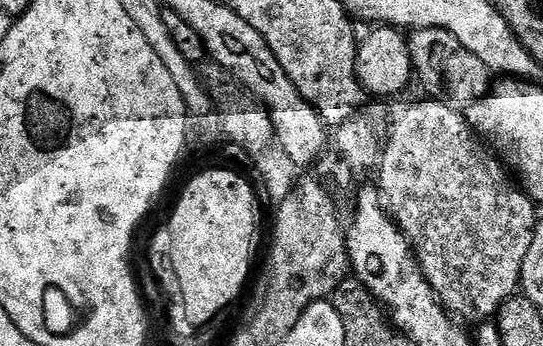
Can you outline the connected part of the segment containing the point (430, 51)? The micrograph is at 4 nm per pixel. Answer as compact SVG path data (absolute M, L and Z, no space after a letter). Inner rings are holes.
M417 29L414 30L406 38L408 53L411 56L411 68L413 77L416 82L418 80L423 84L423 89L428 98L437 101L446 101L452 107L468 107L475 101L486 96L488 90L493 85L493 73L487 69L485 63L482 62L473 52L466 50L461 45L460 40L455 35L451 35L447 30L441 29Z

